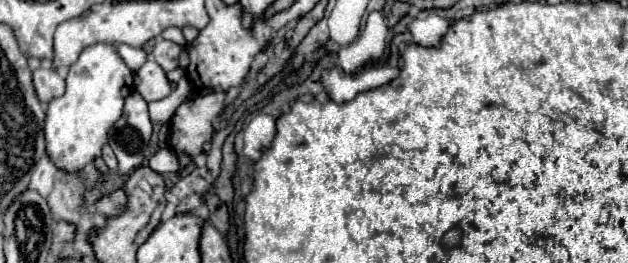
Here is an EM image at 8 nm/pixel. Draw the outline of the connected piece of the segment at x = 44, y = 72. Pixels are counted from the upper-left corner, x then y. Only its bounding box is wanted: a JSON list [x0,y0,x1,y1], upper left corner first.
[34,65,64,105]

